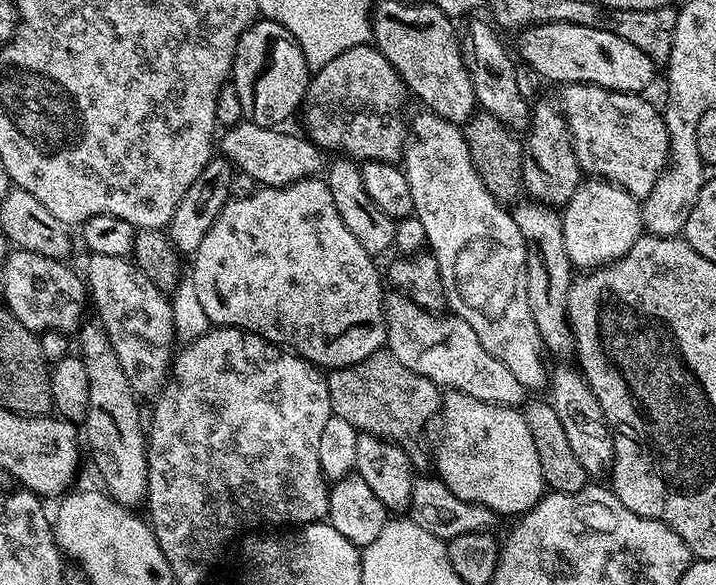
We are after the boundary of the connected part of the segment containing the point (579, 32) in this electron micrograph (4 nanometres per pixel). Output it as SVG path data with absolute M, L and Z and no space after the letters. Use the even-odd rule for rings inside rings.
M561 20L536 22L533 25L533 28L526 29L520 36L521 57L519 56L519 59L531 66L539 74L541 81L548 82L548 80L553 80L557 86L565 84L593 84L615 92L640 94L645 91L643 88L651 86L652 79L655 78L656 72L658 72L657 65L653 64L652 59L645 52L638 50L638 46L618 38L618 34L608 32L604 28L571 24Z

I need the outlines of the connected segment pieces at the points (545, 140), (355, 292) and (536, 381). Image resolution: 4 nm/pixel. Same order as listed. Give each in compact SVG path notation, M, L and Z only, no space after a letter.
M537 99L530 108L528 137L523 137L522 176L523 191L529 192L538 204L563 206L576 193L582 183L582 173L572 150L572 135L568 133L568 123L555 99Z
M301 178L298 182L287 184L284 188L257 187L250 198L229 199L224 208L218 214L214 226L202 238L202 246L191 257L192 272L190 278L194 282L194 290L198 290L198 299L206 309L206 318L210 318L213 325L226 328L241 328L243 332L253 332L262 338L266 338L271 344L279 344L315 364L321 370L345 368L366 358L370 358L376 352L385 347L388 338L388 325L384 323L383 293L380 292L380 280L382 284L382 272L376 269L377 261L358 243L358 238L350 234L346 222L342 222L342 214L334 204L334 194L330 194L327 179Z
M420 110L420 113L413 120L411 117L410 132L411 135L412 132L416 135L416 141L413 144L411 141L407 145L402 157L402 167L406 174L406 182L410 182L410 194L414 197L414 215L422 222L428 239L427 247L430 249L432 257L438 262L447 311L453 316L462 318L462 322L468 323L470 330L474 330L474 334L478 334L478 342L482 342L482 346L486 346L486 350L490 350L490 354L494 354L494 358L498 358L498 362L502 362L502 366L506 366L506 370L510 370L510 374L514 374L514 378L518 378L518 382L522 382L525 390L543 389L550 379L550 372L547 367L544 369L544 358L540 354L540 352L542 353L542 345L538 334L538 326L534 326L534 318L530 318L530 302L526 302L526 242L522 238L522 230L518 230L518 222L514 222L511 211L503 203L494 199L490 194L490 190L486 190L486 186L483 185L481 178L471 164L470 152L464 140L464 133L457 125L451 124L449 120L438 114Z

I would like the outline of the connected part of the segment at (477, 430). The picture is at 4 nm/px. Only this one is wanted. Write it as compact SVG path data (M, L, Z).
M448 390L443 393L440 402L438 420L439 418L440 437L436 440L436 469L434 469L434 472L438 479L450 490L450 494L458 494L458 498L462 498L471 504L486 506L500 518L504 518L504 516L512 516L511 518L519 517L521 514L529 512L543 498L546 485L542 478L542 464L538 462L538 446L534 446L534 438L530 438L530 428L526 426L524 413L519 407L482 402L478 398L470 398L470 394L462 394L461 392Z

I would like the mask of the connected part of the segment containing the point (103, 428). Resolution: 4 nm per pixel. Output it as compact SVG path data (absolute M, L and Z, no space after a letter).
M99 319L90 320L81 323L78 329L78 355L84 359L86 375L90 378L90 410L86 410L86 418L82 421L82 436L87 451L88 448L92 451L92 464L104 483L101 484L103 491L124 508L136 510L139 504L141 507L145 503L148 494L146 428L143 423L140 425L137 393L132 391L126 370L122 370L122 362L118 362L118 354L114 354L106 330Z

